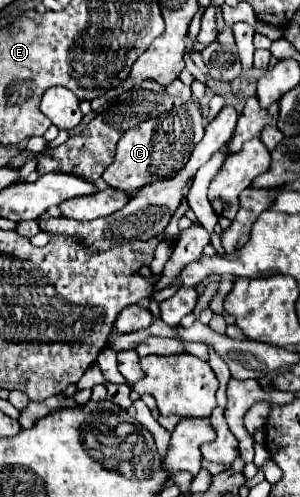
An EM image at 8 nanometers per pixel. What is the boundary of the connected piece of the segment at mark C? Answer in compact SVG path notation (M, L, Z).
M194 111L180 113L176 115L176 119L172 117L170 119L158 119L158 117L148 119L140 123L138 127L128 129L120 137L114 163L108 165L102 179L110 187L118 191L126 191L126 193L132 193L140 189L142 185L168 179L188 163L188 157L194 145L202 139L202 135L204 135L204 123L202 123L202 117L196 115Z

